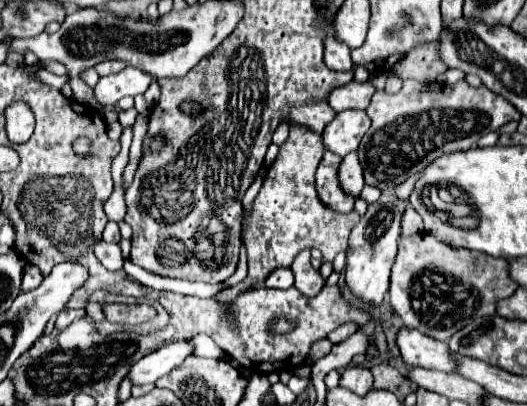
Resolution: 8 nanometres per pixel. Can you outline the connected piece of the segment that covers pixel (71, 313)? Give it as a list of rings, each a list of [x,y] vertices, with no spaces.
[[[64,309],[60,315],[58,315],[58,319],[56,319],[56,329],[64,329],[64,327],[68,327],[74,319],[80,319],[80,317],[84,317],[86,315],[86,311],[84,309]]]

